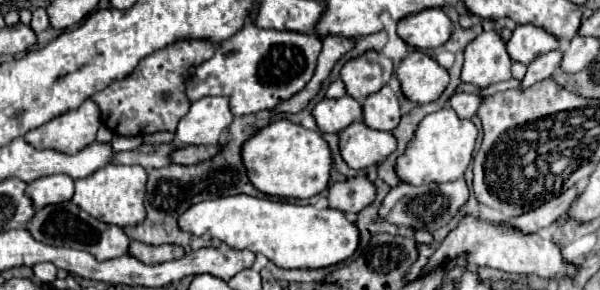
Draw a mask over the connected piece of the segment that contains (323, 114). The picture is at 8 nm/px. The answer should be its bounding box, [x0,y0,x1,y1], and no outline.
[312,96,362,132]

